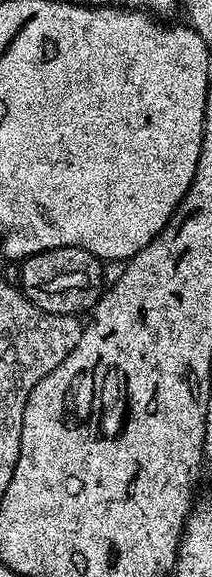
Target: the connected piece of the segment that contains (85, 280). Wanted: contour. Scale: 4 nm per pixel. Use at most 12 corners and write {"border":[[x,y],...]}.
{"border":[[80,247],[30,253],[22,294],[49,313],[85,314],[103,262]]}

